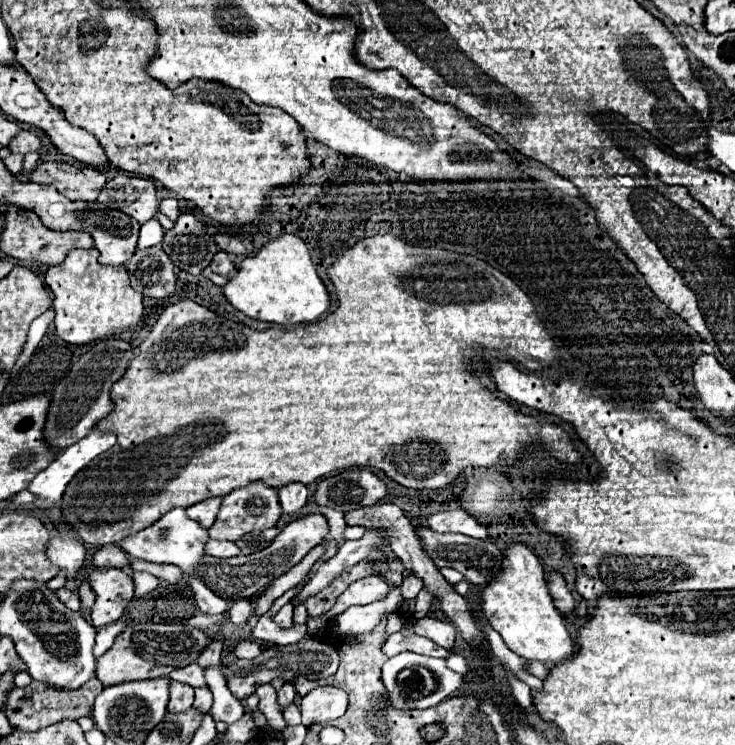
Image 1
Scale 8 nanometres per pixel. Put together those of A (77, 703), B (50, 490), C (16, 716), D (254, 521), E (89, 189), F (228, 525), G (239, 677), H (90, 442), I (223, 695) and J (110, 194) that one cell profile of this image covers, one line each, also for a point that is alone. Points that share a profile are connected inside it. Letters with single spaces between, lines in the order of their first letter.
A C
B H
D F
E
G
I
J

